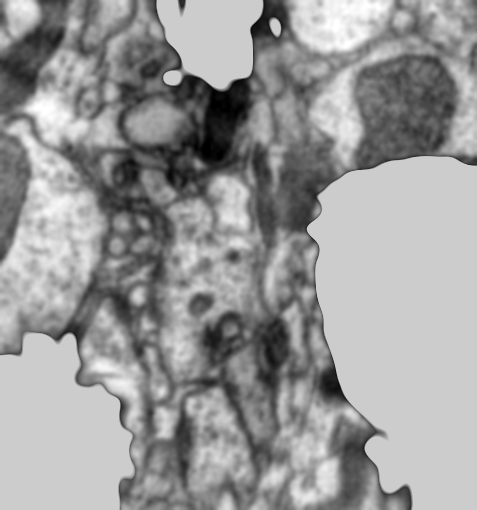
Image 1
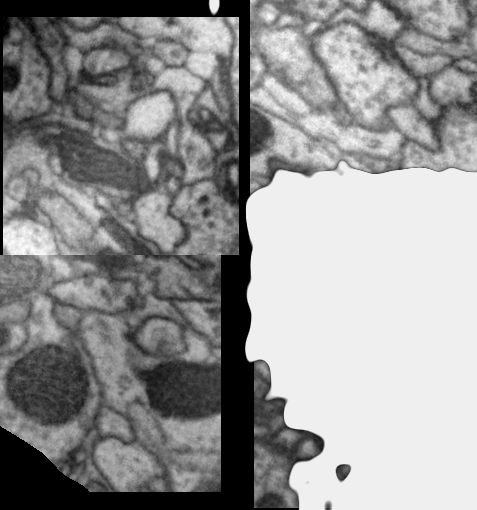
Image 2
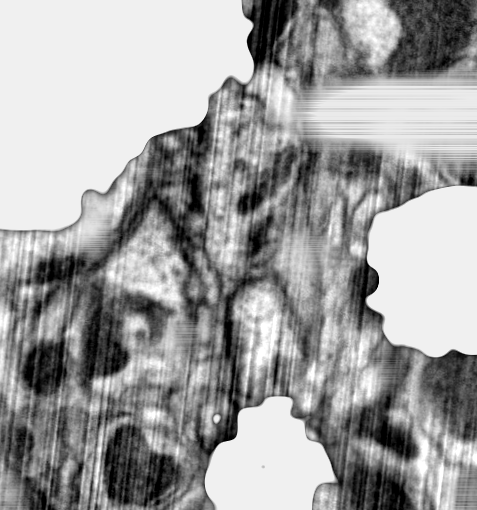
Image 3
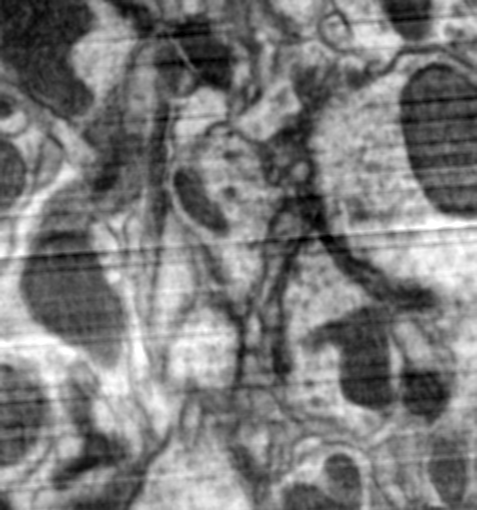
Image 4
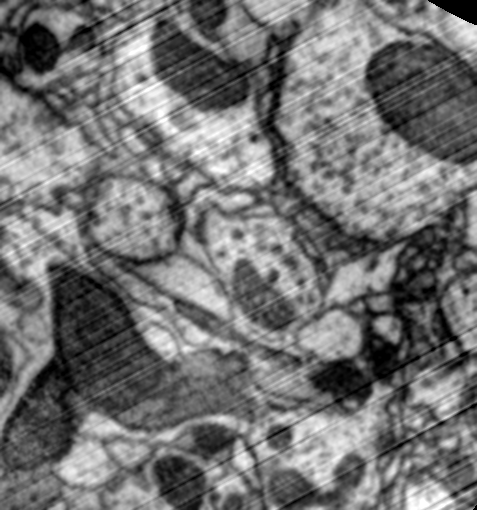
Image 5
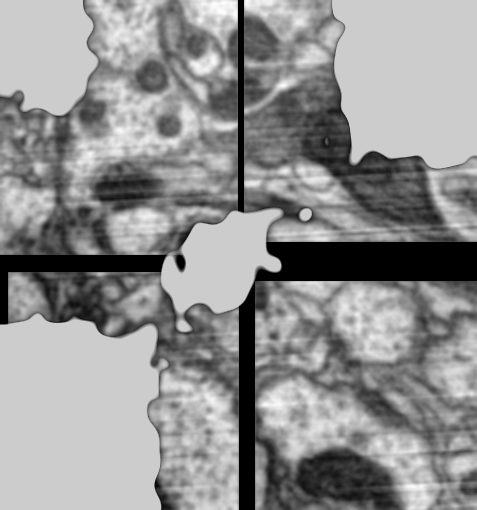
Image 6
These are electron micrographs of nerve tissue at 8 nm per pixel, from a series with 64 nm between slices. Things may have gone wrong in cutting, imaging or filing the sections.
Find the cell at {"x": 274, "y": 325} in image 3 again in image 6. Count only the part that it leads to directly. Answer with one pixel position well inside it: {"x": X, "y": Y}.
{"x": 368, "y": 322}

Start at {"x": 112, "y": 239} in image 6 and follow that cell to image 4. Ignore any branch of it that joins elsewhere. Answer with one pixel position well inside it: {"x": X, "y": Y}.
{"x": 207, "y": 106}

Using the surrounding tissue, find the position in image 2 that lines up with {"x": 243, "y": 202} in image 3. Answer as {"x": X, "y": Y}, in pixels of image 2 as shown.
{"x": 269, "y": 498}

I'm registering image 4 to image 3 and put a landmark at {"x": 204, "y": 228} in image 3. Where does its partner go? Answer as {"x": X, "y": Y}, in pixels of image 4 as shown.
{"x": 265, "y": 256}

